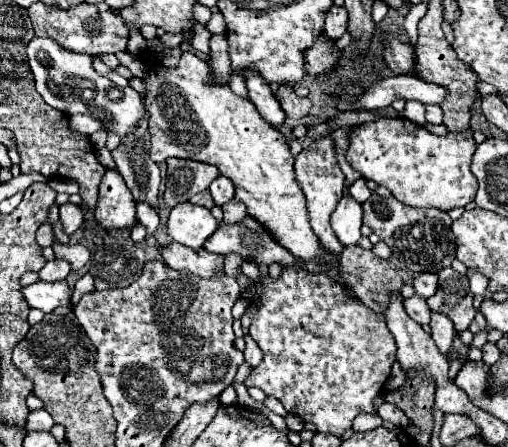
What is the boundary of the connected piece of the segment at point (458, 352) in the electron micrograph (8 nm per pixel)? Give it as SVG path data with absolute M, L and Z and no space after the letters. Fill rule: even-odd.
M455 335L453 351L449 351L449 355L447 355L447 359L449 359L449 379L453 379L457 375L457 371L463 367L463 363L467 361L467 351L469 351L469 347L461 343L459 335Z

